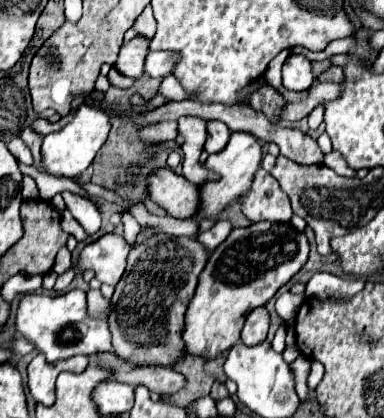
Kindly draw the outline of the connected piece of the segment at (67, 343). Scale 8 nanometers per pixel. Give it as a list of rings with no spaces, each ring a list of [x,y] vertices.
[[[80,289],[60,295],[20,295],[16,311],[16,333],[30,341],[48,361],[68,359],[72,355],[92,355],[110,351],[110,331],[106,319],[90,319],[86,315],[86,293]]]

